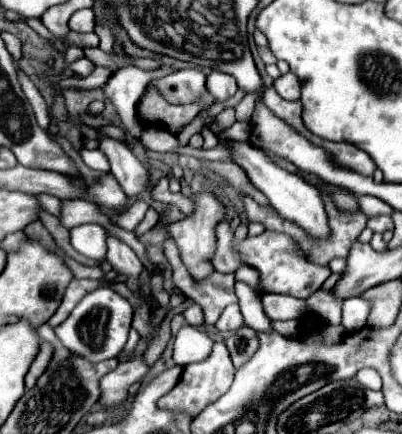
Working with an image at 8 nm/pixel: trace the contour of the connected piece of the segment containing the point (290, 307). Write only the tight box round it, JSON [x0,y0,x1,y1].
[263,294,305,320]

